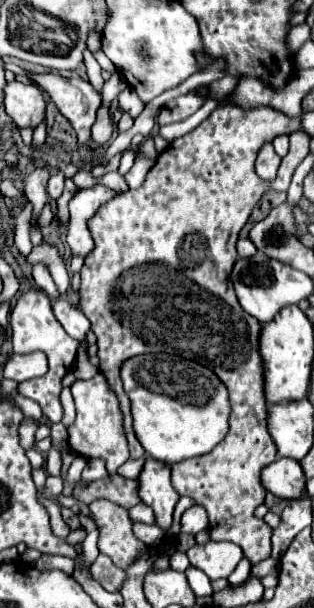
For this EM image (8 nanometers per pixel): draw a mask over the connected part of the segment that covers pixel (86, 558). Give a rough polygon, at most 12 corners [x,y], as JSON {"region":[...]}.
{"region":[[83,513],[78,518],[87,532],[81,543],[81,565],[93,563],[99,554],[96,524]]}

